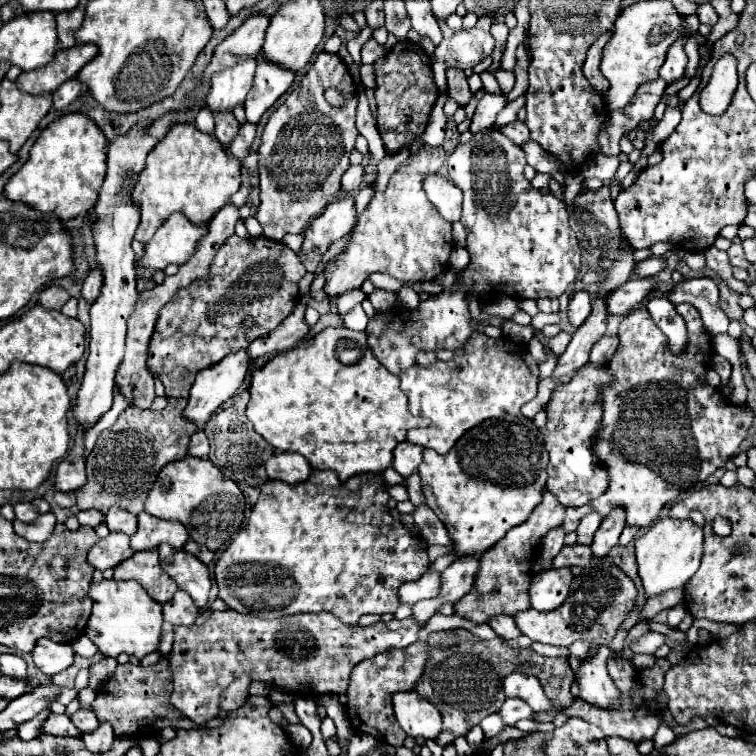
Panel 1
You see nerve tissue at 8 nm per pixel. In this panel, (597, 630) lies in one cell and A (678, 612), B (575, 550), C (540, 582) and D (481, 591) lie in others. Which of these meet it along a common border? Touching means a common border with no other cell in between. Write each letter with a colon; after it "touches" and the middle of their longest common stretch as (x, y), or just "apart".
A: apart
B: touches (590, 562)
C: touches (556, 607)
D: touches (521, 611)

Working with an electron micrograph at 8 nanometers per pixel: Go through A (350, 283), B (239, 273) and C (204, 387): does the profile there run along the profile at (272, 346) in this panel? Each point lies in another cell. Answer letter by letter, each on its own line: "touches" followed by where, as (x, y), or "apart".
A: apart
B: touches (274, 329)
C: touches (248, 353)

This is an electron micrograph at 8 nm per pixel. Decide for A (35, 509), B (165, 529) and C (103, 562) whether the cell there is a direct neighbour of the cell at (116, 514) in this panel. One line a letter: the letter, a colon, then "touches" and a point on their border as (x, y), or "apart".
A: apart
B: touches (137, 525)
C: touches (122, 532)

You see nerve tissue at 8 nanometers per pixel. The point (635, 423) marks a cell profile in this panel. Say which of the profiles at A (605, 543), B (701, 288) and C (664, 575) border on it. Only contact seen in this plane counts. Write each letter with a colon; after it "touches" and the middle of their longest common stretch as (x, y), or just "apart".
A: touches (624, 512)
B: touches (699, 315)
C: touches (653, 523)

